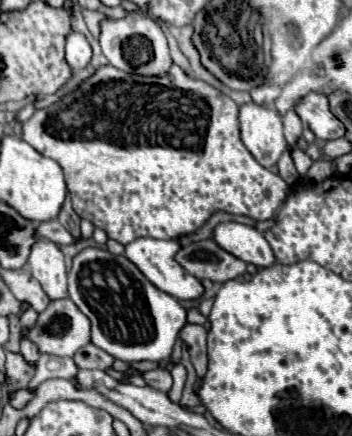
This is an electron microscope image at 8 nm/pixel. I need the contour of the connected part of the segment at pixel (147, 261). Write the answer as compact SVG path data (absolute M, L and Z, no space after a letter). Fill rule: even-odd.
M138 238L126 246L126 258L162 292L174 296L176 300L200 300L204 296L204 286L198 278L190 276L180 264L174 262L174 254L178 252L178 240L154 240L154 238Z

